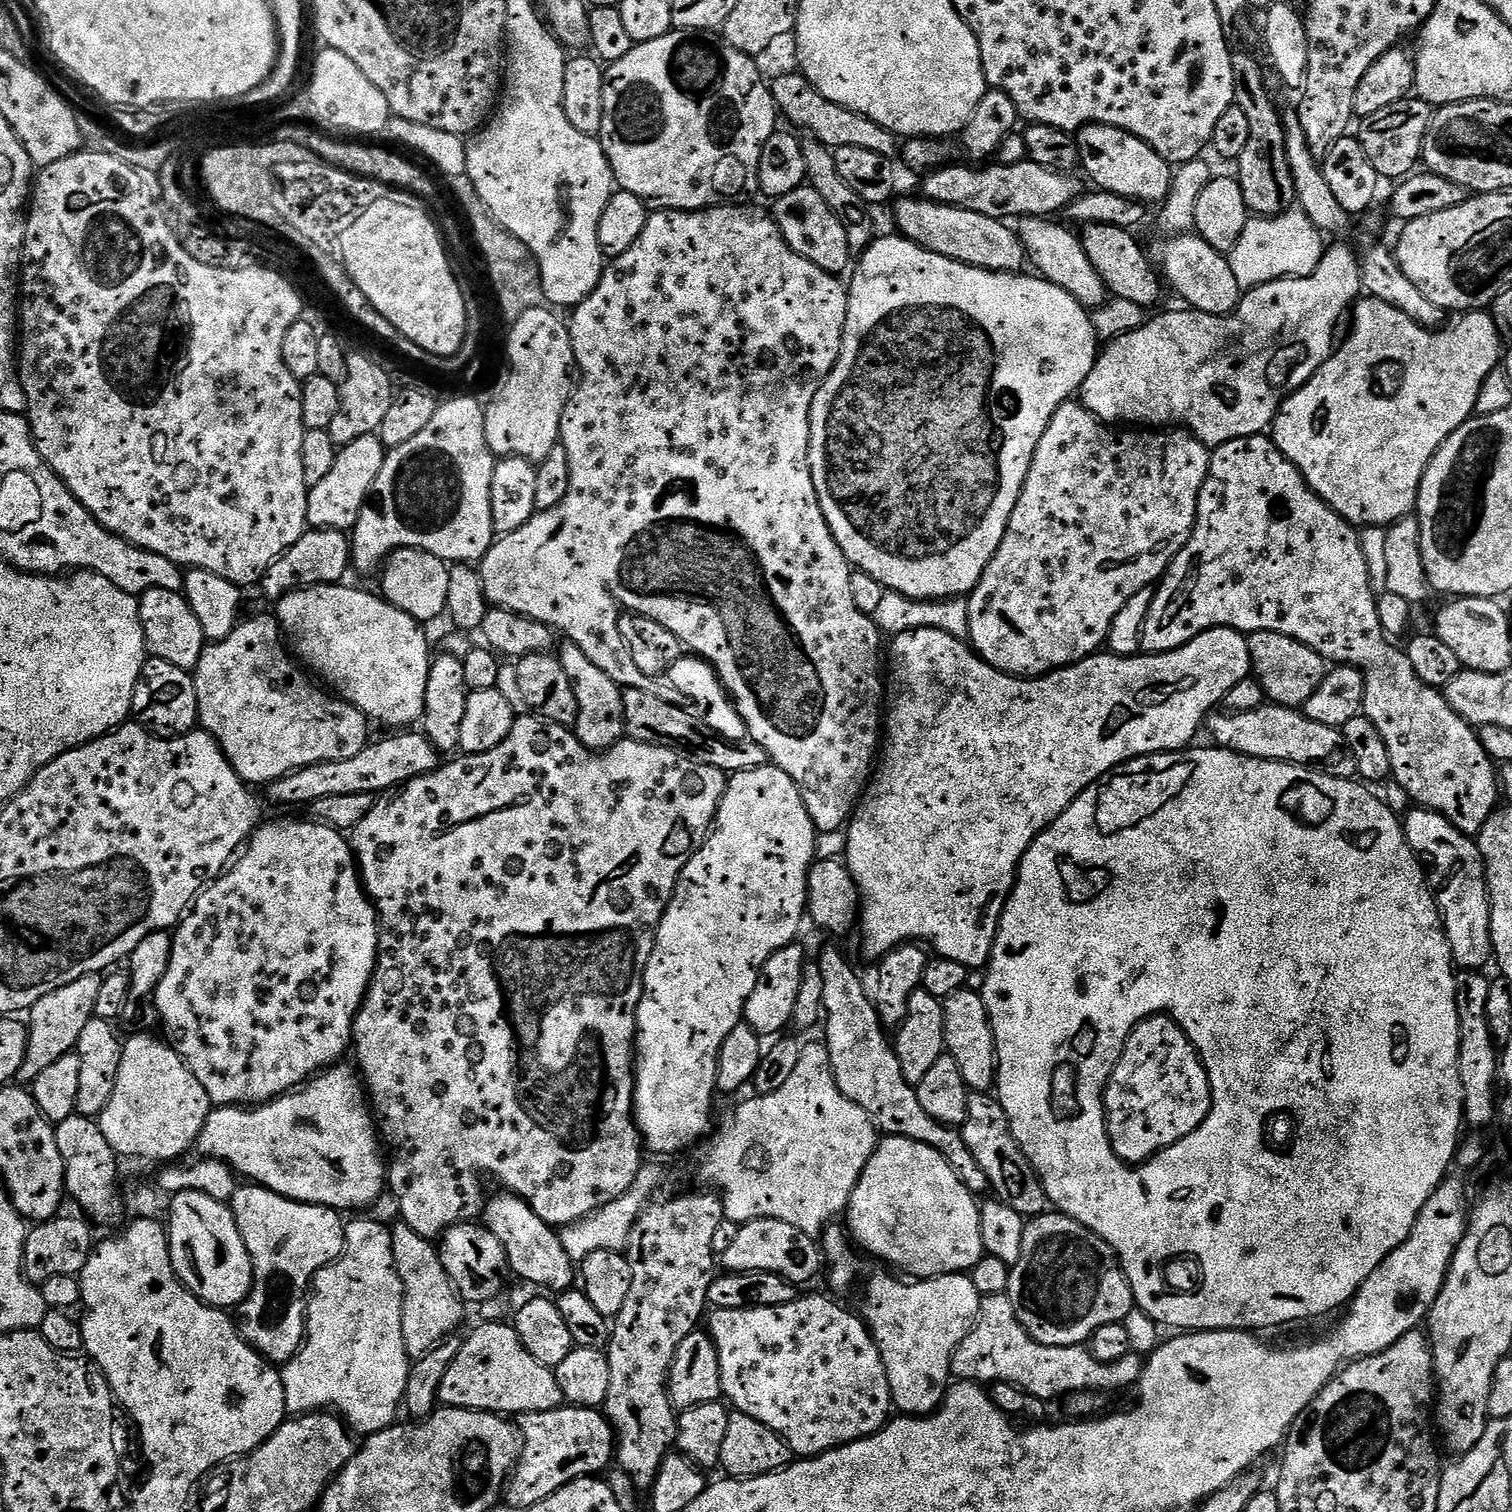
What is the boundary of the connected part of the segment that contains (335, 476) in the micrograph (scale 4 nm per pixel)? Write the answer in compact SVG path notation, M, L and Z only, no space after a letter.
M379 435L363 436L354 442L343 445L337 451L334 467L330 474L318 482L318 486L308 490L308 523L313 529L328 529L347 533L358 522L358 514L362 514L362 506L374 486L374 478L378 478L378 470L382 470L382 462L386 455L386 449Z

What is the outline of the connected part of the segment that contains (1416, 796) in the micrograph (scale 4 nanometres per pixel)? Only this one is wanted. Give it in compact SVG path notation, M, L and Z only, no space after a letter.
M1267 435L1239 436L1230 442L1219 445L1211 453L1212 461L1208 467L1208 477L1200 491L1198 498L1198 510L1196 511L1196 525L1192 536L1186 542L1186 546L1179 552L1172 565L1168 567L1158 587L1155 589L1150 614L1146 618L1146 626L1142 634L1141 649L1145 653L1155 654L1169 652L1175 648L1186 646L1198 634L1202 634L1211 628L1235 628L1236 631L1245 634L1253 632L1273 632L1274 634L1286 634L1314 650L1325 662L1331 662L1336 666L1357 668L1364 675L1364 711L1363 715L1378 726L1378 734L1382 734L1382 742L1386 742L1386 750L1390 750L1390 766L1394 780L1400 783L1400 788L1419 807L1429 808L1431 812L1437 812L1446 817L1462 834L1473 838L1479 837L1482 826L1496 811L1502 800L1502 785L1498 775L1497 765L1486 754L1482 746L1477 729L1467 724L1457 712L1452 709L1447 695L1441 689L1426 686L1418 674L1414 674L1414 666L1410 666L1410 658L1403 647L1395 648L1393 641L1385 636L1382 630L1382 622L1378 622L1378 610L1376 609L1377 593L1371 588L1370 573L1367 570L1365 555L1360 545L1360 533L1357 525L1352 524L1346 518L1342 518L1321 496L1308 485L1302 478L1302 474L1286 459L1278 450L1276 443Z

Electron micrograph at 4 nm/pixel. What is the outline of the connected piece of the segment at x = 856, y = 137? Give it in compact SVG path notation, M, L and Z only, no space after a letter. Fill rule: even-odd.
M793 70L785 76L780 76L770 84L772 96L776 99L776 106L781 117L784 116L793 124L793 129L807 134L811 139L817 140L820 144L826 145L830 149L838 149L842 146L859 146L865 150L871 150L873 154L895 157L898 152L898 137L890 130L878 126L865 116L859 116L856 112L851 112L848 108L843 108L841 104L830 102L818 94L818 90L807 78L799 71ZM804 131L804 132L803 132ZM897 144L897 148L896 148Z

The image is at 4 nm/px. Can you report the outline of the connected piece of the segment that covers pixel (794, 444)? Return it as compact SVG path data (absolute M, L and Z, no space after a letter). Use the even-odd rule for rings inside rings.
M717 206L705 208L702 212L653 211L648 217L642 234L638 234L638 242L634 242L634 246L630 246L630 250L626 250L626 254L613 256L605 263L604 273L598 286L594 286L591 294L576 305L571 313L572 320L570 319L568 324L568 333L572 336L576 367L579 372L578 383L564 408L560 423L560 443L563 444L566 454L570 454L570 494L566 494L566 498L562 498L562 502L558 502L558 506L554 510L537 512L530 518L530 522L526 526L522 526L522 530L514 530L514 534L499 537L493 543L492 549L484 555L483 560L479 561L478 571L489 605L517 612L520 616L529 616L531 620L537 620L551 626L557 633L565 632L568 635L565 637L571 643L577 644L582 650L582 654L586 654L586 658L590 658L590 662L594 662L594 666L598 666L598 670L605 672L615 684L624 688L647 690L649 694L658 694L658 698L662 698L679 708L685 708L687 712L693 712L701 722L724 720L728 716L728 711L733 708L744 719L744 724L748 727L747 735L754 742L758 742L758 746L762 746L766 750L769 761L775 767L783 770L796 783L802 794L802 802L814 822L817 833L824 834L824 832L836 832L839 828L841 831L851 820L857 804L860 803L864 789L868 787L874 775L874 765L877 763L878 753L882 748L882 721L886 716L886 680L885 677L880 677L880 668L882 672L882 660L880 664L882 633L870 616L864 616L862 610L858 610L858 606L854 606L854 597L850 591L850 578L854 569L845 558L836 539L832 537L830 526L822 514L822 506L818 502L818 494L814 490L814 478L808 457L810 434L812 433L810 430L810 410L814 406L814 398L818 394L818 390L824 385L824 380L832 373L832 367L836 365L840 357L840 347L846 326L848 289L840 276L832 276L826 270L814 266L814 262L806 262L806 258L802 258L802 254L794 254L794 250L790 250L790 246L786 246L775 219L769 213L767 216L760 208L748 207L752 206ZM679 664L680 684L664 684L668 671L678 667Z

